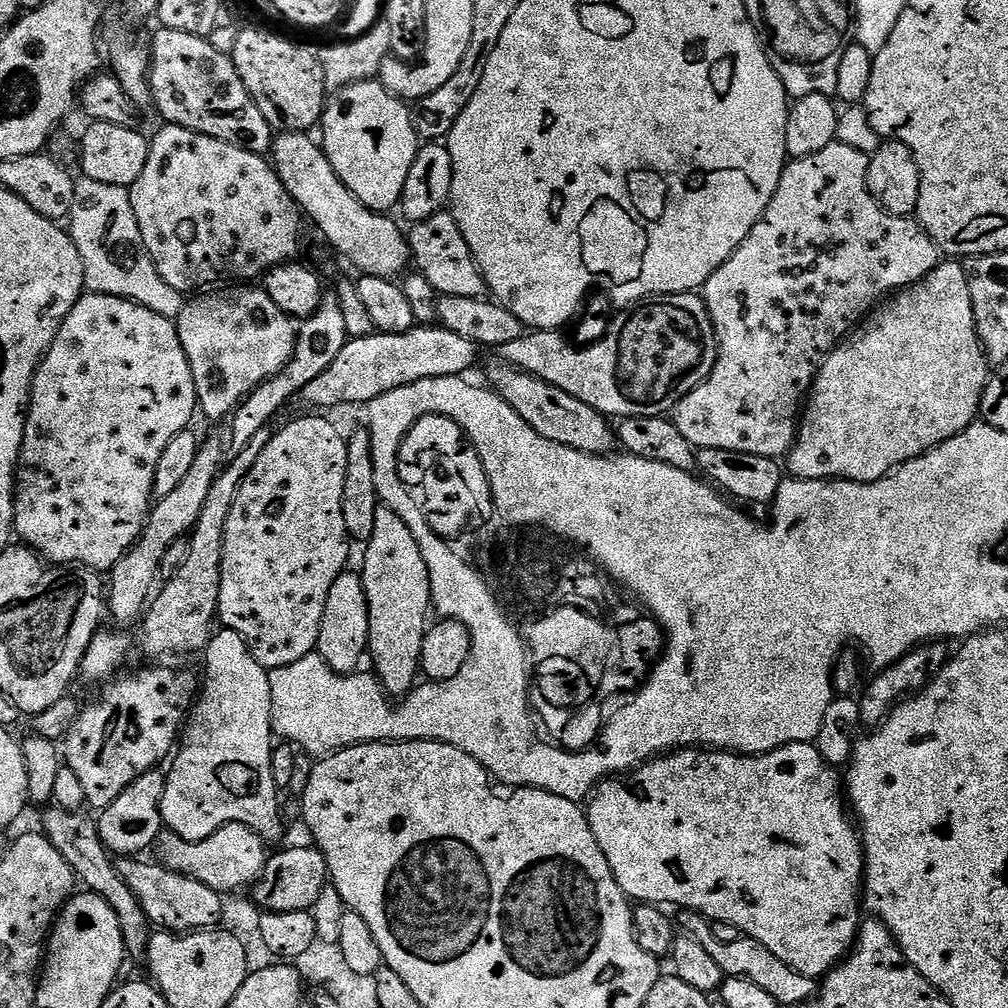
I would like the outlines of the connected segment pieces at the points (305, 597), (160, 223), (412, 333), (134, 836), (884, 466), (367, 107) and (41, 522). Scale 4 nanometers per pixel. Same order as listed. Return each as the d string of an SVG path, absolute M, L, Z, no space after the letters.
M304 414L301 420L292 420L284 429L277 431L272 440L262 450L261 457L254 464L240 489L237 490L236 501L230 510L225 528L224 553L221 560L221 586L218 609L218 620L227 631L242 634L248 642L248 651L263 668L273 669L290 666L302 658L313 655L317 651L319 630L322 626L323 611L326 610L327 594L330 592L335 579L342 575L349 567L348 544L350 537L346 530L346 518L342 512L344 487L348 477L348 454L350 444L347 439L340 437L340 432L328 420L323 420L320 414Z
M177 124L164 126L156 137L151 137L146 170L130 189L130 206L134 206L142 242L158 274L174 290L185 294L225 282L255 281L255 276L263 277L268 269L289 263L300 248L302 213L282 186L275 167L261 153L242 150Z
M417 326L402 334L390 334L376 330L368 337L349 338L346 346L338 353L338 358L314 378L314 382L302 386L302 390L296 395L295 403L301 404L304 410L324 410L320 408L340 408L343 404L368 404L371 405L382 394L390 390L398 390L402 386L410 386L419 380L430 378L442 378L443 376L465 375L464 368L456 364L456 344L458 337L454 330L446 330L442 326Z
M160 770L142 774L130 787L122 790L122 794L118 794L110 807L99 813L100 837L109 853L120 858L136 858L144 854L156 839L156 843L161 839L164 819L160 813L160 803L165 779L165 773L160 773Z
M952 258L945 259L934 270L930 270L926 278L911 284L909 288L895 293L887 302L881 303L851 335L836 345L834 351L825 355L798 424L798 439L786 457L787 471L798 480L853 480L863 484L881 480L883 476L890 476L906 461L933 451L938 445L945 444L950 438L954 438L972 425L980 411L980 399L989 379L990 361L978 338L968 275L963 263Z
M373 78L339 89L327 101L322 117L322 147L341 182L370 210L391 213L400 203L406 174L421 150L414 112L400 97L387 92Z
M88 292L81 296L80 301L74 306L74 310L70 310L68 317L62 322L62 326L58 330L58 334L54 338L54 342L48 353L44 355L44 360L40 363L40 367L36 370L36 377L32 383L32 402L28 405L28 421L24 427L24 441L22 442L22 450L20 451L20 462L16 470L16 523L14 532L17 537L20 536L25 545L32 551L40 553L45 560L56 566L83 566L93 569L101 574L107 573L129 550L132 545L140 537L141 530L144 529L144 522L148 519L148 513L154 503L154 474L158 470L158 458L162 458L162 454L166 450L166 446L170 446L178 433L185 431L189 427L188 424L192 420L192 415L197 415L198 405L196 402L196 387L194 386L194 374L190 370L190 362L186 358L186 350L182 350L182 342L178 338L178 330L175 323L168 320L162 314L154 314L154 310L150 310L146 306L136 304L133 300L123 300L121 296L107 296L101 292Z

